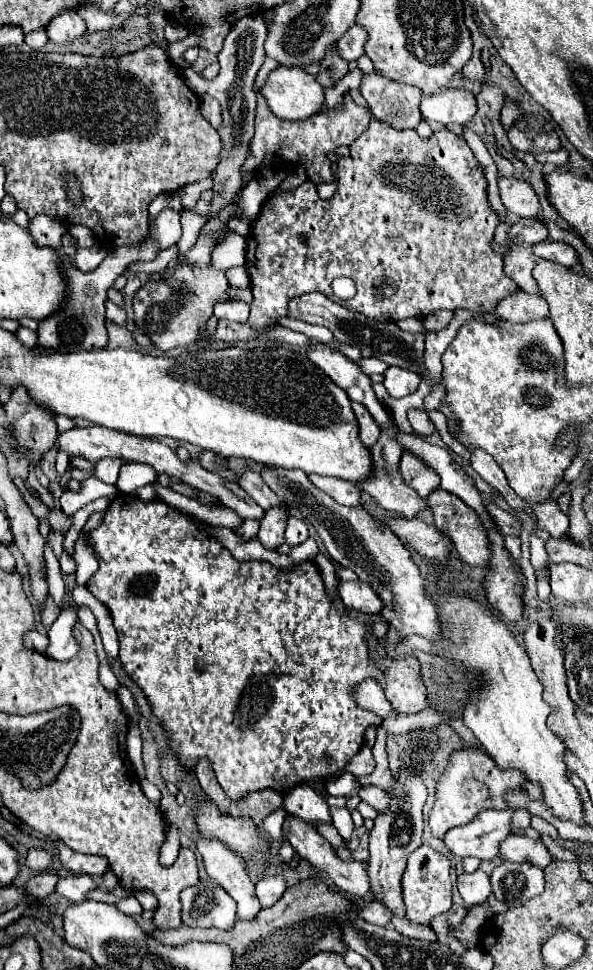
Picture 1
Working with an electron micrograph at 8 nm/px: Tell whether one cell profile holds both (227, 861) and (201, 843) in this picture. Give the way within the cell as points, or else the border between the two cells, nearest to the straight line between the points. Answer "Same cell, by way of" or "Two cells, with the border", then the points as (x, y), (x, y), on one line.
Same cell, by way of (215, 852)

